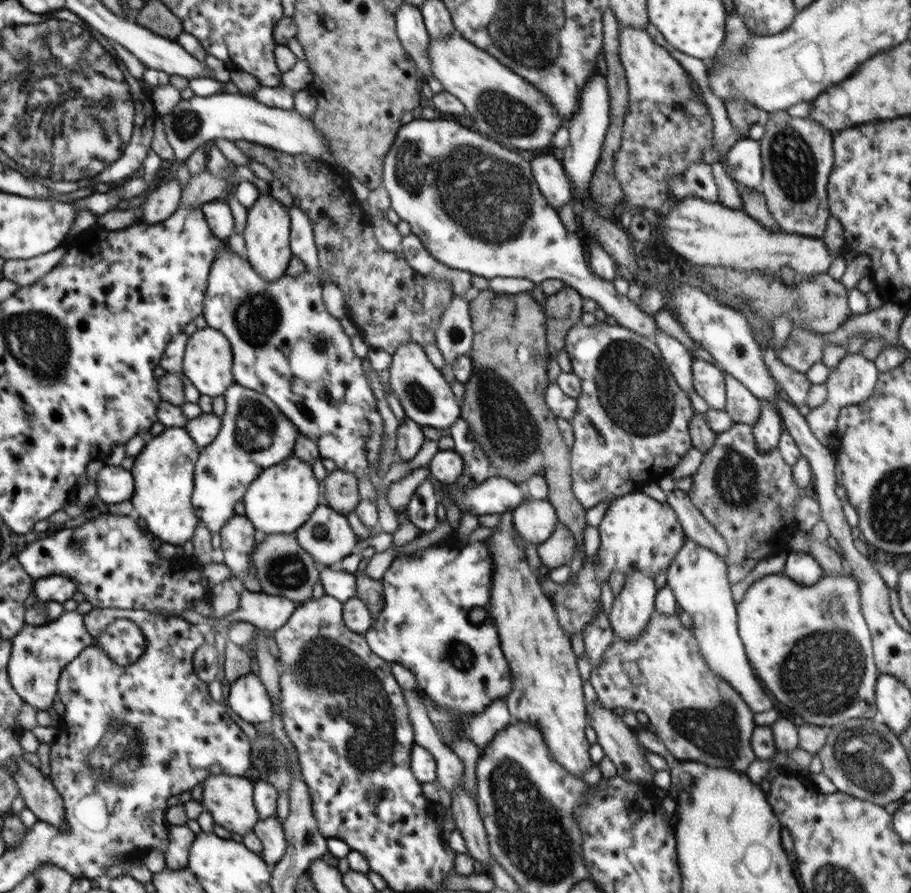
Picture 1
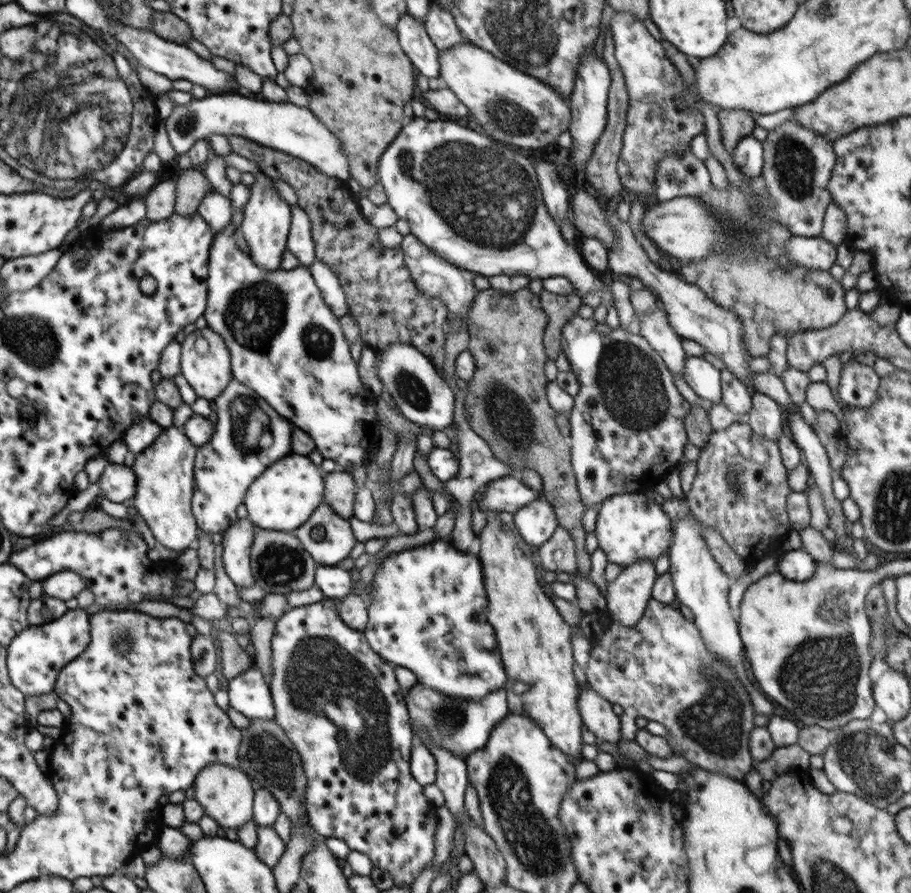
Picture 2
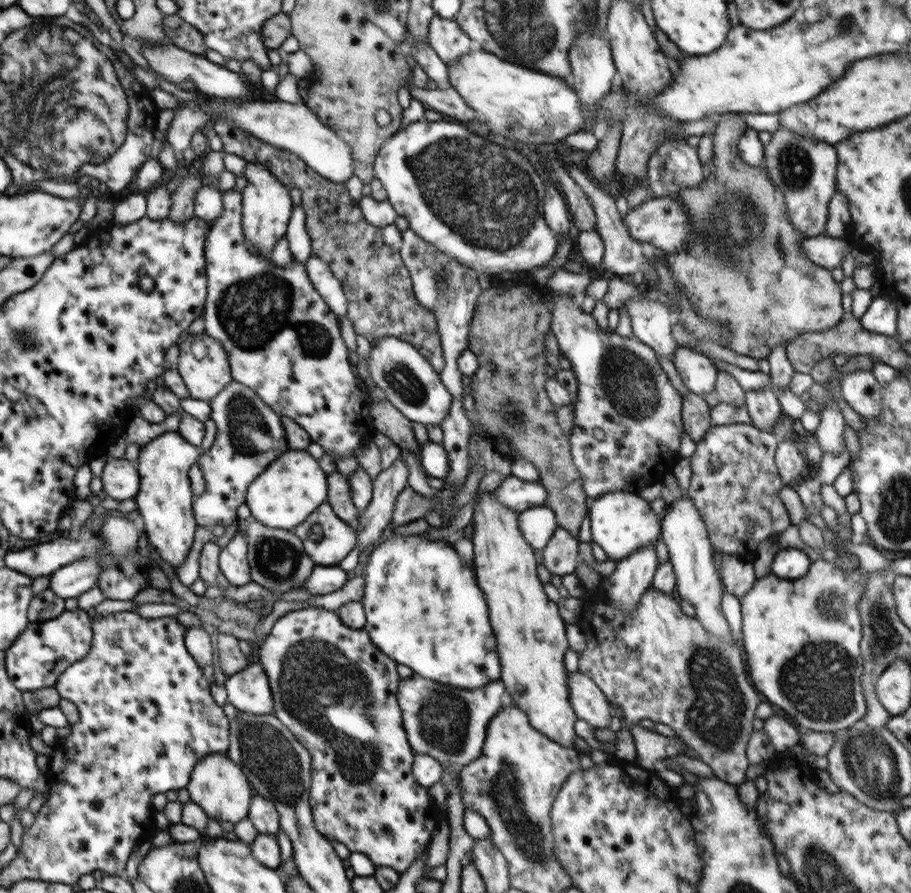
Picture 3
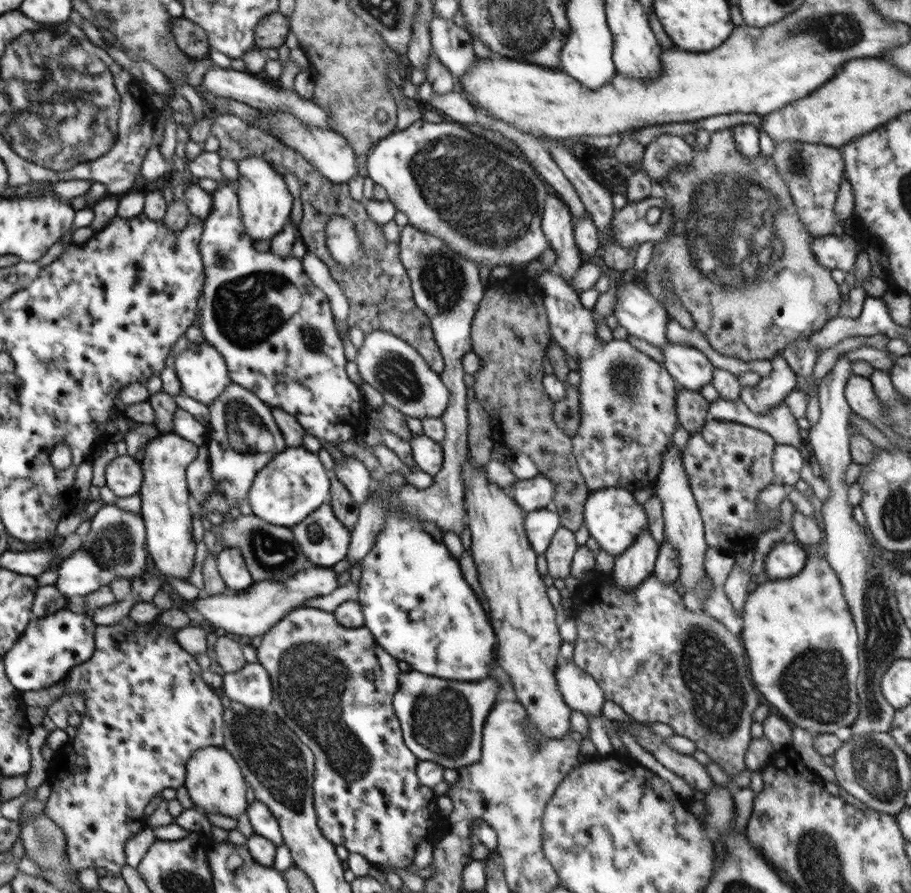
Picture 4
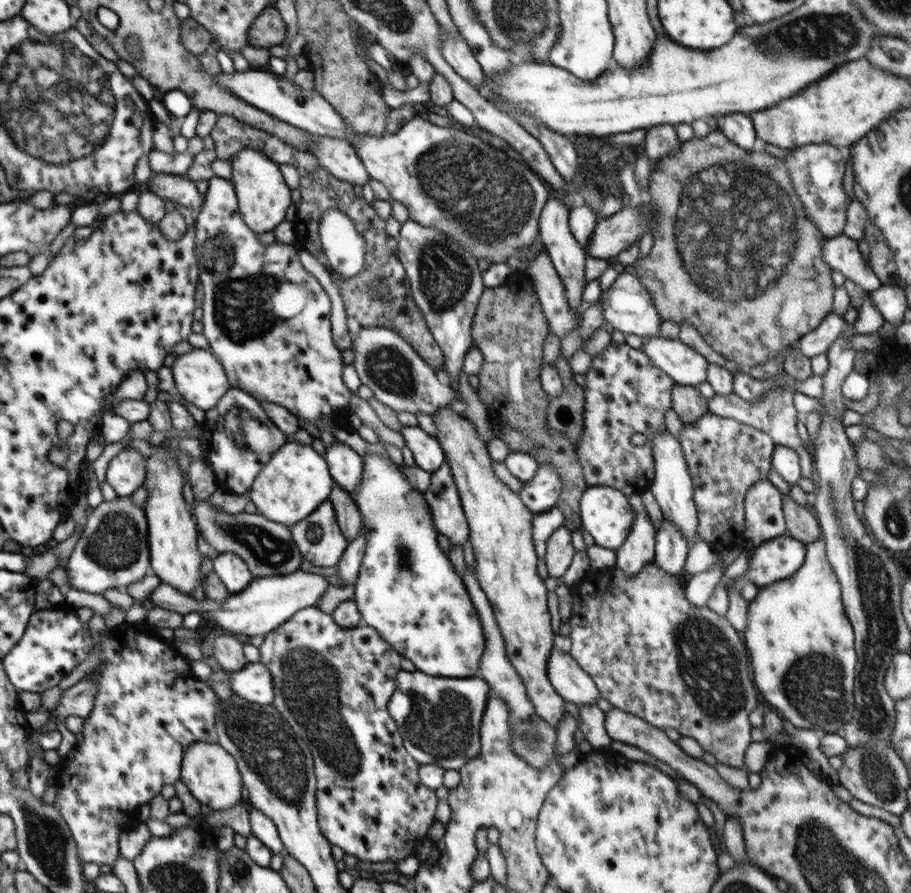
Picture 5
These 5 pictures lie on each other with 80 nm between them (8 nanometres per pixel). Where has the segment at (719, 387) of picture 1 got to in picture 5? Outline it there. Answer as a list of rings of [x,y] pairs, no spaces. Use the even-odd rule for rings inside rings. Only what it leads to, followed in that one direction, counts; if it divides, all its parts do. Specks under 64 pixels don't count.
[[[648,337],[643,340],[641,351],[661,368],[676,384],[698,386],[707,381],[709,363],[704,356],[686,346],[679,339]]]

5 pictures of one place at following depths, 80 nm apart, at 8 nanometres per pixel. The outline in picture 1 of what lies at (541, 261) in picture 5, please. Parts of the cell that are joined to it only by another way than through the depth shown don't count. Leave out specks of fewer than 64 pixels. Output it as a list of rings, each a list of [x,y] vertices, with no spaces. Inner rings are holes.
[[[580,322],[576,323],[576,326],[568,331],[568,335],[564,339],[564,345],[564,350],[569,354],[570,362],[573,366],[572,373],[576,374],[581,382],[581,393],[576,398],[576,414],[570,420],[575,438],[573,444],[570,446],[570,472],[574,496],[588,510],[596,506],[599,502],[624,496],[632,492],[642,492],[644,486],[658,483],[668,472],[671,472],[693,446],[689,433],[689,422],[691,422],[691,417],[695,412],[690,404],[687,393],[678,386],[678,383],[675,381],[675,376],[670,372],[658,345],[655,344],[654,340],[646,339],[628,328],[624,328],[623,326],[612,327],[606,322],[597,322],[593,326],[584,326]]]

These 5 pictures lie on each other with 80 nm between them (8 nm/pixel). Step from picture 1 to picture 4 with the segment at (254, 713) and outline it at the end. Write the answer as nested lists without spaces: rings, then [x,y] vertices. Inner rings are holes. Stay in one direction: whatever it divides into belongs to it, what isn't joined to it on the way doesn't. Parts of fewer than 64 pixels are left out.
[[[246,663],[237,672],[226,673],[222,689],[231,701],[248,708],[271,710],[274,698],[268,672],[258,663]]]

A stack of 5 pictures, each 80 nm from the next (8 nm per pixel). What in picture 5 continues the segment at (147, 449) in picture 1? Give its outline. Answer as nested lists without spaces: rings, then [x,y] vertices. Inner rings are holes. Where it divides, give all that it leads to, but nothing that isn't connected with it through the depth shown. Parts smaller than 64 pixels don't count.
[[[170,437],[164,439],[158,450],[145,460],[147,473],[143,485],[148,490],[148,498],[143,509],[148,525],[151,574],[157,576],[162,584],[170,584],[186,596],[191,596],[203,582],[207,562],[198,550],[197,522],[192,519],[182,495],[184,476],[176,459],[176,450],[182,450],[195,459],[204,452],[202,443],[203,438]]]

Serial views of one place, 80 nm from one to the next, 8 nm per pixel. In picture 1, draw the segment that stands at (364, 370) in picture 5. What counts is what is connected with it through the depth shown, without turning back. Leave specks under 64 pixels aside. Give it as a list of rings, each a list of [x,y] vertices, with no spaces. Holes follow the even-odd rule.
[[[416,342],[400,345],[392,354],[390,366],[390,390],[401,402],[406,417],[420,426],[430,426],[438,430],[450,430],[461,417],[461,408],[452,393],[449,382],[442,372],[426,357],[424,349]]]

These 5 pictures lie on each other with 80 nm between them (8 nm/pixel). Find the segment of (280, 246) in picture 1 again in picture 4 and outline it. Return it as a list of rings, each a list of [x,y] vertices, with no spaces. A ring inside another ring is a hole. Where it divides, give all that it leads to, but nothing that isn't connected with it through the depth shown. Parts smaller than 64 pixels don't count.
[[[246,156],[239,160],[238,170],[239,186],[236,194],[246,232],[254,241],[271,240],[284,228],[291,217],[294,198],[288,190],[284,176],[259,156]]]

